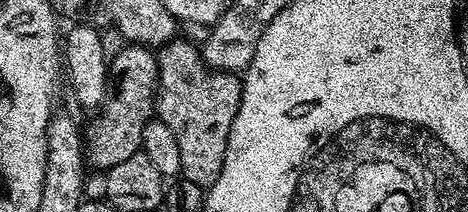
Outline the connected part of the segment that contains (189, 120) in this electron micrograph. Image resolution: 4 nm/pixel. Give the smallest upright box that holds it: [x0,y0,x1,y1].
[156,39,242,191]

